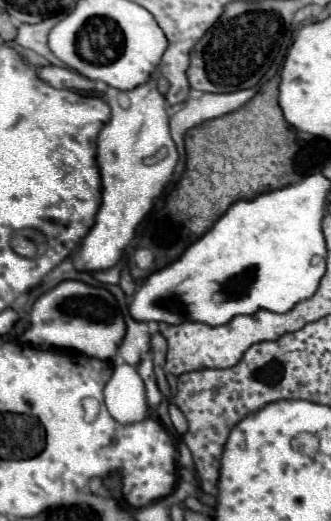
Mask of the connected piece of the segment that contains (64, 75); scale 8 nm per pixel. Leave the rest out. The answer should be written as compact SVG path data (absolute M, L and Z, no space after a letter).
M40 66L38 78L54 88L70 88L70 90L92 90L92 82L80 76L74 70L60 68L60 66Z

